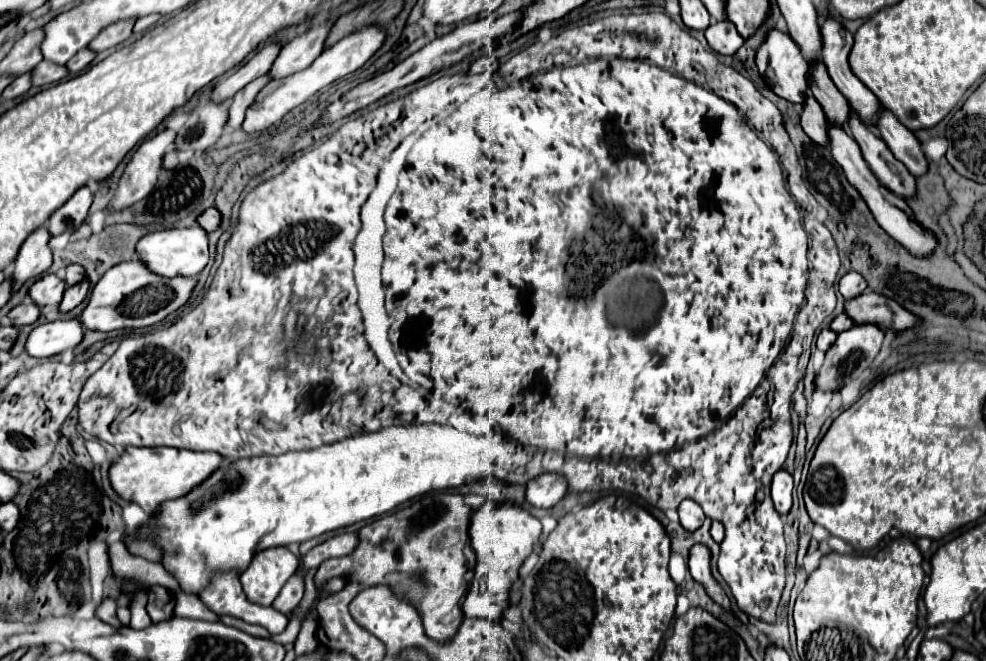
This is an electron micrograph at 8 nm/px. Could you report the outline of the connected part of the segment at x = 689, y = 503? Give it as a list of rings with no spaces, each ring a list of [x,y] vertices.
[[[683,500],[677,512],[679,512],[681,526],[685,530],[689,530],[689,532],[697,530],[703,524],[703,520],[705,520],[705,514],[703,514],[701,506],[697,506],[697,502],[693,502],[693,500]]]

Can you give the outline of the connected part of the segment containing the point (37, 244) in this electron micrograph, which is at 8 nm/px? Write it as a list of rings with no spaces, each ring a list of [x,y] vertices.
[[[47,228],[35,230],[23,242],[19,256],[13,264],[13,272],[11,272],[13,292],[17,292],[29,278],[39,278],[51,266],[51,250],[47,242],[49,242]]]

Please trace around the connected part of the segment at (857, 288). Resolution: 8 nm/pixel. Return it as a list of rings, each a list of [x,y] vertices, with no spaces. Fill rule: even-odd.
[[[847,272],[841,280],[839,280],[839,292],[851,300],[851,298],[857,298],[859,294],[863,294],[863,290],[867,288],[867,282],[861,274],[857,272]]]

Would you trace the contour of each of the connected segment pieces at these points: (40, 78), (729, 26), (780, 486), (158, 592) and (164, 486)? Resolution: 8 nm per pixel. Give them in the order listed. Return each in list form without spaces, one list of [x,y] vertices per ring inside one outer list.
[[[39,62],[33,70],[31,70],[31,84],[33,86],[47,86],[53,82],[59,82],[67,76],[67,68],[65,66],[57,66],[53,62]]]
[[[713,22],[707,30],[705,30],[705,38],[709,42],[709,46],[723,56],[731,56],[735,54],[741,46],[743,46],[743,38],[737,32],[737,28],[733,26],[733,22]]]
[[[779,470],[771,482],[771,498],[775,510],[779,514],[787,514],[791,508],[791,490],[793,490],[793,476],[787,470]]]
[[[153,586],[149,592],[149,604],[147,612],[153,622],[161,622],[173,616],[173,606],[175,606],[175,596],[163,586]]]
[[[125,448],[125,452],[119,456],[117,462],[109,468],[109,480],[113,490],[129,502],[139,504],[147,514],[153,514],[153,510],[169,500],[179,498],[189,490],[189,486],[195,486],[209,474],[209,470],[217,468],[217,462],[223,458],[213,452],[191,452],[191,450],[179,450],[179,448]]]

